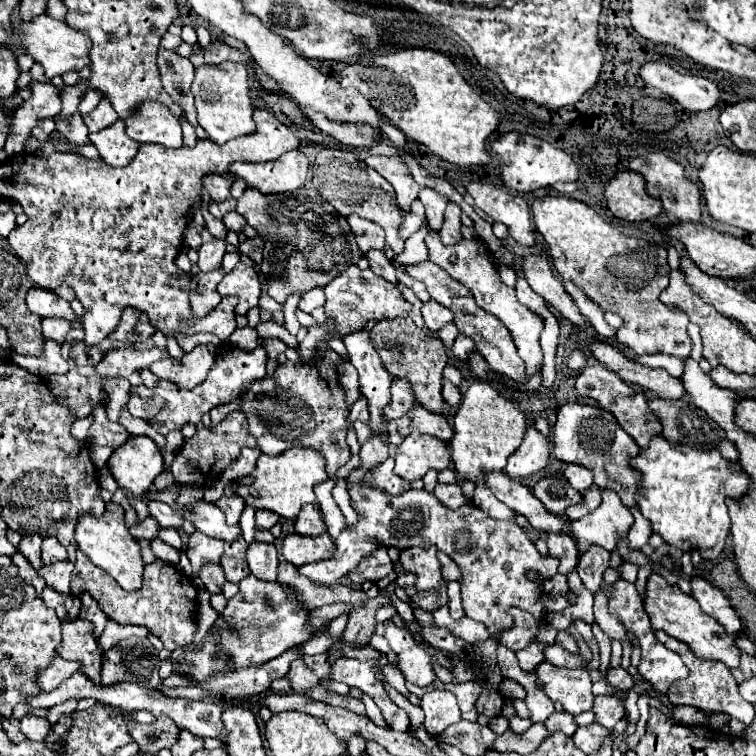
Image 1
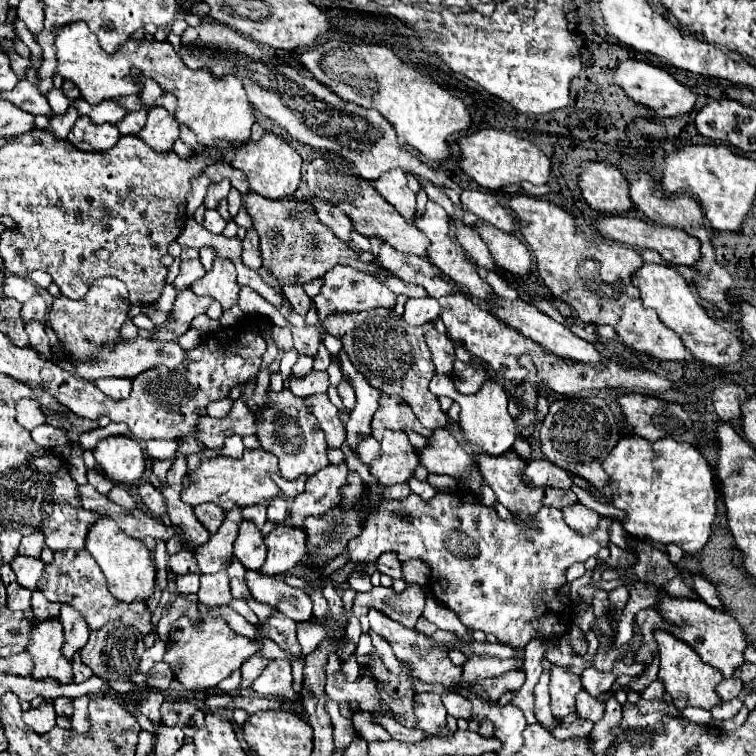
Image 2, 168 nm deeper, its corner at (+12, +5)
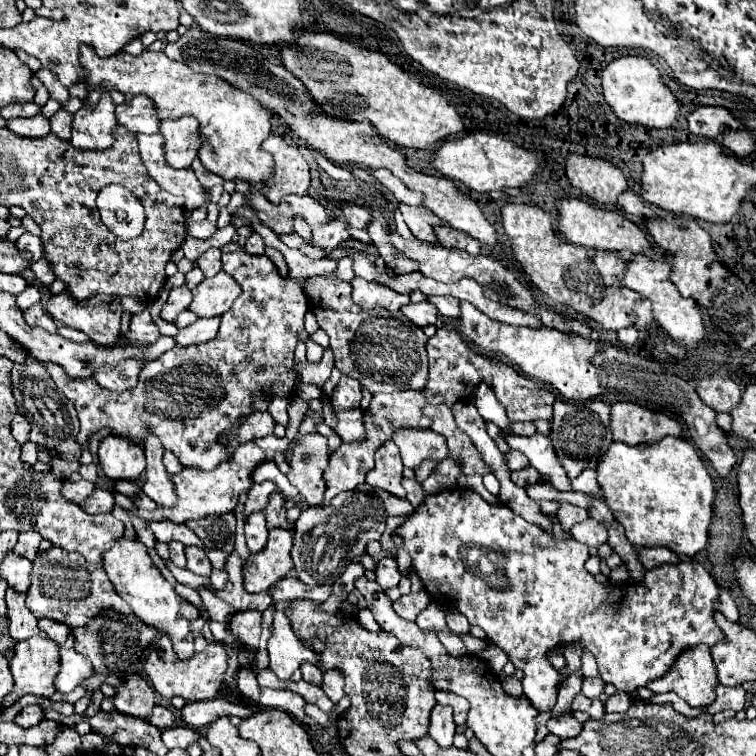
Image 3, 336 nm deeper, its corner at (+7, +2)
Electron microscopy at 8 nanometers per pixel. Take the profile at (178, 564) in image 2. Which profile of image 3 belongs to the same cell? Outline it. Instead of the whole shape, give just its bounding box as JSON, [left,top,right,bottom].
[169,541,185,567]

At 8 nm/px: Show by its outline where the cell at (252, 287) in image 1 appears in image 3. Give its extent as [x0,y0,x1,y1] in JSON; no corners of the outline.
[189,271,241,317]

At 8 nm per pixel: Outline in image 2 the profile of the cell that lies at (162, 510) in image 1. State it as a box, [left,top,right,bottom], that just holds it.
[106,486,136,508]

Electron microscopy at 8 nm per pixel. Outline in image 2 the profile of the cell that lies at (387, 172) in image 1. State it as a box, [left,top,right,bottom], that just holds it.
[372,170,418,220]

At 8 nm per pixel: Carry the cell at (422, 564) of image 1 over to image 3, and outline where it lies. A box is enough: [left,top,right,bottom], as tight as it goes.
[377,557,401,589]

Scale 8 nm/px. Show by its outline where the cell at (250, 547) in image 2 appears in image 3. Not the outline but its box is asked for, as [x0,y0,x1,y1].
[245,511,267,555]

